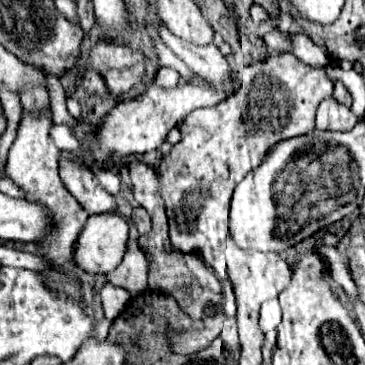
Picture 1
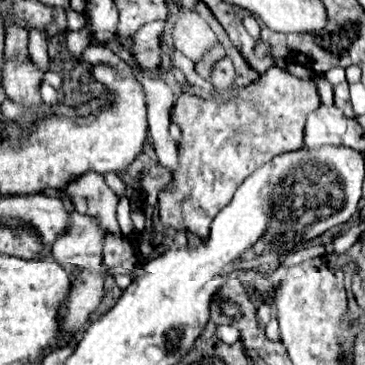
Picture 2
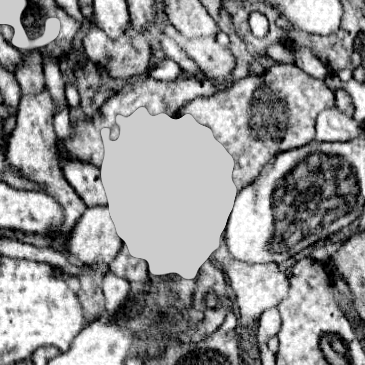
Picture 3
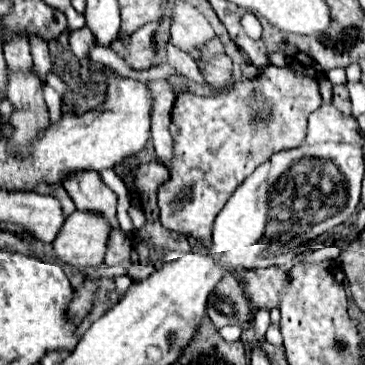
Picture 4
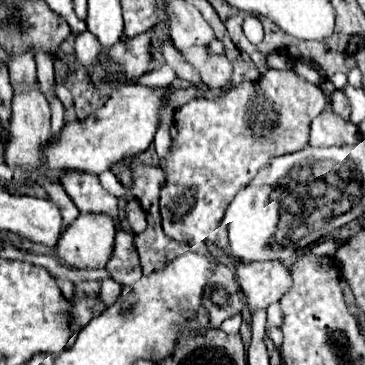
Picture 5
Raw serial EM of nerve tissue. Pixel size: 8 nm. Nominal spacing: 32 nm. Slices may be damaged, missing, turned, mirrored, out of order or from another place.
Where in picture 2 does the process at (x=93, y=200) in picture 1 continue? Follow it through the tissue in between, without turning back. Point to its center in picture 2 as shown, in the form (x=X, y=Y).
(x=93, y=196)

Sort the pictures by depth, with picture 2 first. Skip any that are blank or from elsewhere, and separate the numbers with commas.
2, 4, 5, 3, 1

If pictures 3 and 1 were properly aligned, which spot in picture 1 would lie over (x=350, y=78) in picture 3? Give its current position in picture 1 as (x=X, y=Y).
(x=350, y=68)

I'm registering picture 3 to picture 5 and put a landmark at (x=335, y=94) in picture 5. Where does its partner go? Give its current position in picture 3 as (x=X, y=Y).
(x=340, y=90)

